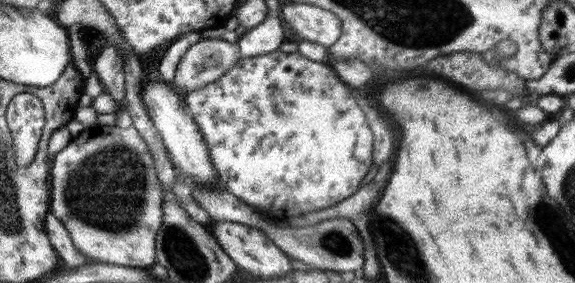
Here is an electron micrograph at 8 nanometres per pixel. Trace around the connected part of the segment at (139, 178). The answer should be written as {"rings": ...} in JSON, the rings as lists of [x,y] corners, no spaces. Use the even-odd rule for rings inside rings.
{"rings":[[[97,125],[89,129],[85,129],[78,134],[77,137],[72,138],[66,147],[63,147],[61,151],[52,157],[52,163],[50,164],[50,209],[51,213],[61,219],[61,223],[67,227],[67,231],[70,233],[74,246],[83,254],[85,254],[91,262],[109,263],[113,265],[129,266],[129,267],[147,267],[147,265],[153,265],[156,263],[156,235],[160,225],[162,224],[163,212],[162,203],[165,200],[165,190],[158,180],[154,161],[145,140],[141,137],[141,134],[137,132],[135,127],[129,127],[128,129],[121,129],[119,133],[107,133],[107,127]]]}

